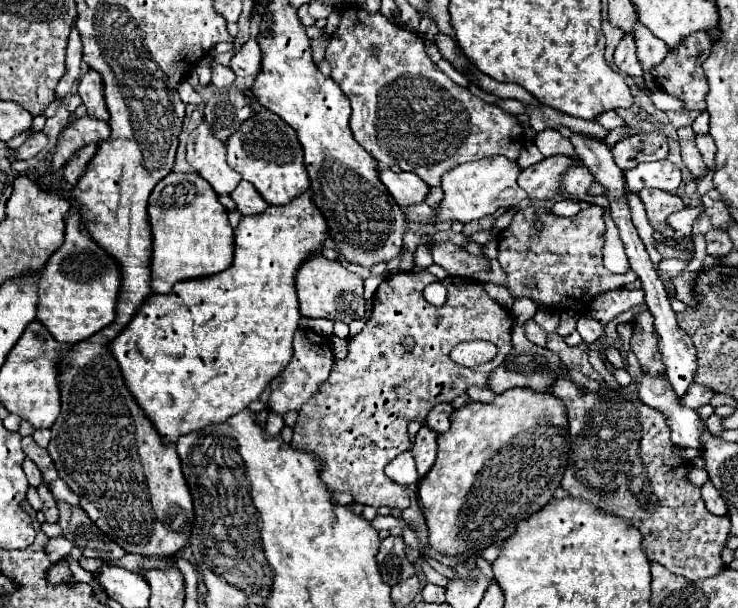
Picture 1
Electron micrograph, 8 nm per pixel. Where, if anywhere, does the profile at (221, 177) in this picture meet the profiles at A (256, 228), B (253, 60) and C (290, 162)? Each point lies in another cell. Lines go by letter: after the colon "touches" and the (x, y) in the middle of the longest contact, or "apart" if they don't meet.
A: apart
B: apart
C: touches (228, 164)

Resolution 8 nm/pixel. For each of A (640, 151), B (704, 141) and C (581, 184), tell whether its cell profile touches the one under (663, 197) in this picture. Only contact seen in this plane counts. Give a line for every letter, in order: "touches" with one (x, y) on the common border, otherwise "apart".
A: apart
B: apart
C: apart

